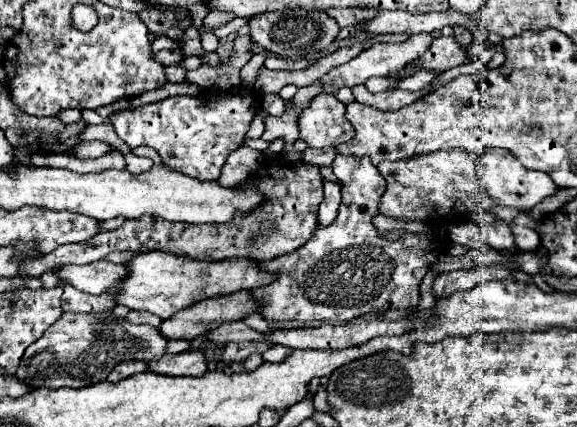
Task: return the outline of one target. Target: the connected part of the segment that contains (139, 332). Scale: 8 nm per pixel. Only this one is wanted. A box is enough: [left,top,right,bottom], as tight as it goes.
[16,313,166,387]

